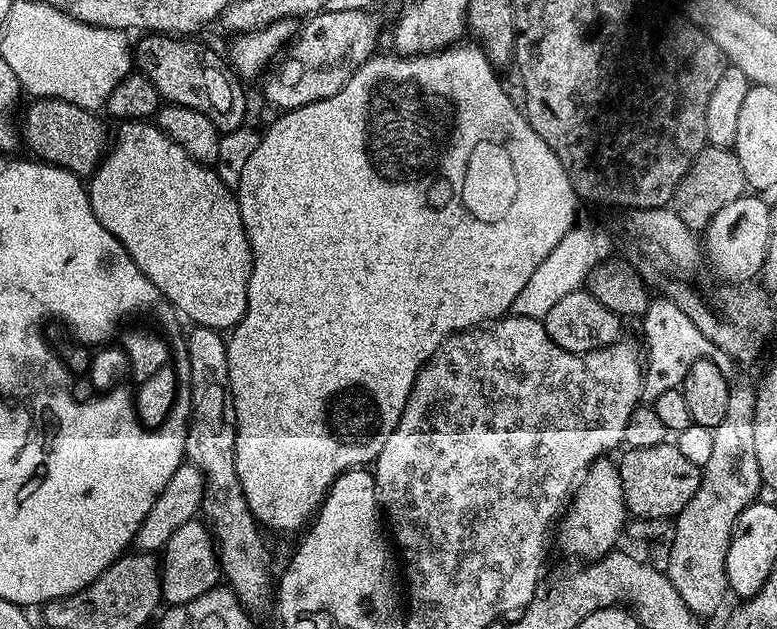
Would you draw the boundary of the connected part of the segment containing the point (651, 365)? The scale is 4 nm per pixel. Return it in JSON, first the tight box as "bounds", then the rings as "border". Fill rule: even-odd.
{"bounds":[641,296,704,404],"border":[[[661,296],[651,299],[641,323],[643,323],[642,330],[651,344],[650,350],[648,352],[646,350],[644,354],[641,401],[651,404],[659,395],[683,385],[690,366],[701,357],[702,352],[699,350],[704,346],[704,339],[694,326],[694,322],[686,317],[678,306]]]}

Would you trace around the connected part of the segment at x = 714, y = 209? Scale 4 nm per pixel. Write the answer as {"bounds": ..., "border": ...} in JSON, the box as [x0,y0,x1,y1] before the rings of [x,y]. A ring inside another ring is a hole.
{"bounds":[671,147,748,234],"border":[[[705,147],[703,152],[696,155],[696,161],[690,170],[678,182],[676,193],[672,195],[671,207],[690,226],[693,232],[700,234],[707,228],[708,223],[722,210],[722,206],[730,206],[734,198],[745,195],[748,180],[742,170],[742,162],[738,162],[732,148]]]}

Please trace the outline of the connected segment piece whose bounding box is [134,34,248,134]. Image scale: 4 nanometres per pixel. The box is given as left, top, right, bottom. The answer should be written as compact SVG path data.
M144 34L134 44L135 67L158 90L161 101L190 106L198 114L206 114L216 129L223 133L245 127L244 115L248 112L248 100L244 97L241 77L226 66L206 45L187 44L187 39L171 38L169 35Z

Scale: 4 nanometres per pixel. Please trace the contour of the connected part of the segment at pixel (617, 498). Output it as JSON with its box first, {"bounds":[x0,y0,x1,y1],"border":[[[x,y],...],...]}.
{"bounds":[558,458,630,562],"border":[[[601,458],[590,465],[588,471],[584,473],[583,480],[576,485],[574,495],[571,497],[570,503],[558,524],[558,532],[560,528],[560,548],[566,555],[573,556],[576,562],[600,560],[606,553],[613,551],[619,545],[616,543],[622,540],[625,535],[625,525],[630,519],[630,513],[624,504],[622,478],[617,461],[608,459]]]}

